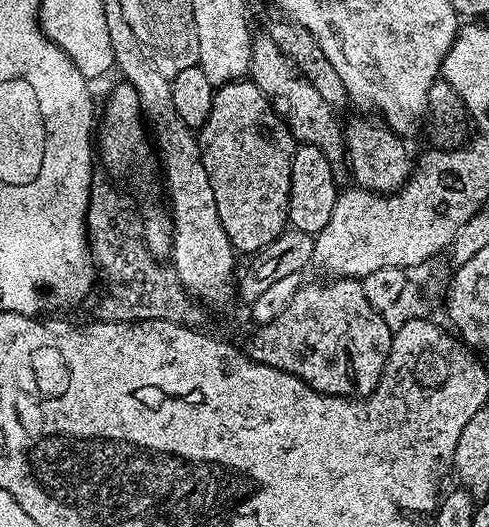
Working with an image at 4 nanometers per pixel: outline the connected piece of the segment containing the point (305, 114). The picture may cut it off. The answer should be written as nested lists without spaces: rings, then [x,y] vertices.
[[[266,36],[253,37],[252,55],[248,61],[247,77],[266,95],[268,103],[272,105],[273,110],[275,110],[276,113],[283,118],[284,123],[288,125],[288,130],[292,133],[293,139],[295,139],[297,143],[305,146],[318,147],[326,156],[326,160],[330,160],[336,179],[347,179],[350,171],[346,165],[342,122],[336,119],[339,118],[337,111],[333,110],[330,104],[326,104],[326,100],[322,100],[322,96],[318,96],[318,91],[314,89],[314,84],[310,84],[310,80],[306,80],[301,76],[298,68],[280,51],[280,47],[276,45],[274,40],[270,40]]]

